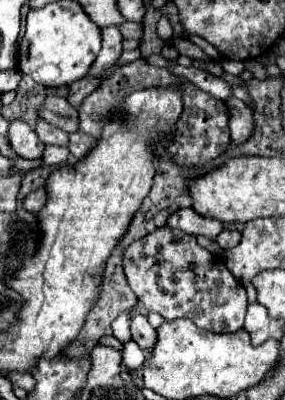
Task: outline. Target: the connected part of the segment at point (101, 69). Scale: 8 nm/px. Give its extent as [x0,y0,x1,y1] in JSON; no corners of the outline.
[91,27,121,75]

